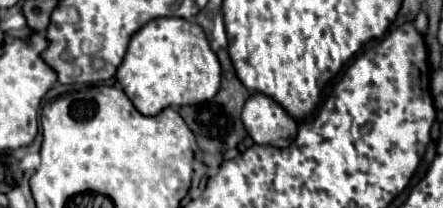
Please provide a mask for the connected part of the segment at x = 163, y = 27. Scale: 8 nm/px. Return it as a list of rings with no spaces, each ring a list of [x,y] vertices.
[[[155,18],[131,38],[117,80],[141,114],[157,116],[169,106],[195,106],[211,100],[221,84],[221,66],[199,24],[183,18]]]

